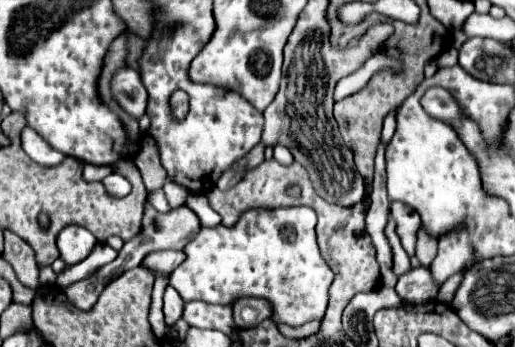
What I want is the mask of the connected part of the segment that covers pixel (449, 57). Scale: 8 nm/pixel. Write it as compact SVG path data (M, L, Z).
M450 46L448 50L444 50L438 58L436 58L436 64L440 68L448 68L448 66L456 66L458 64L458 50L454 46Z

